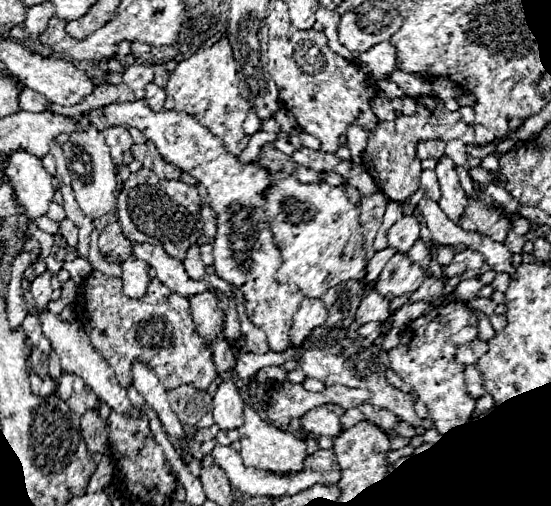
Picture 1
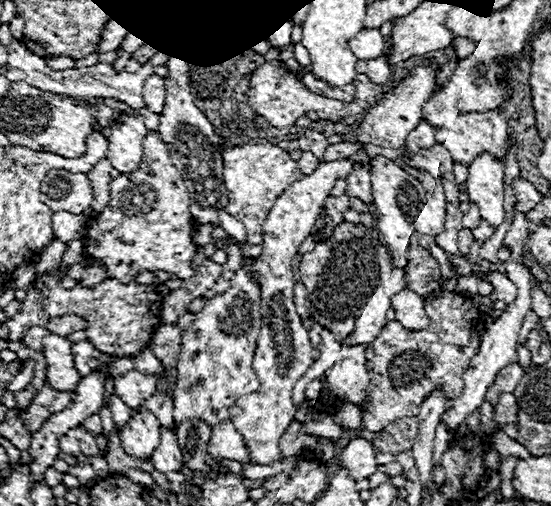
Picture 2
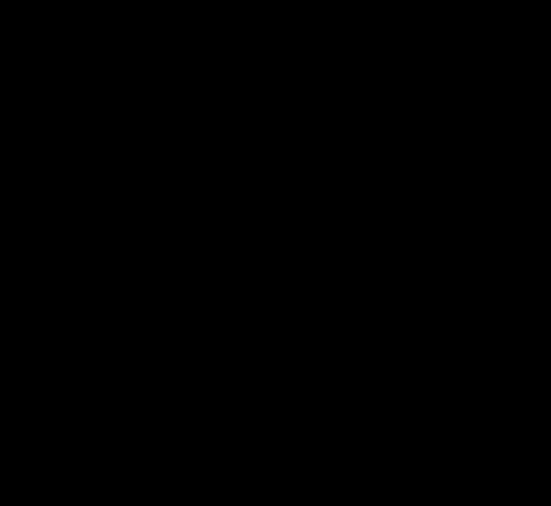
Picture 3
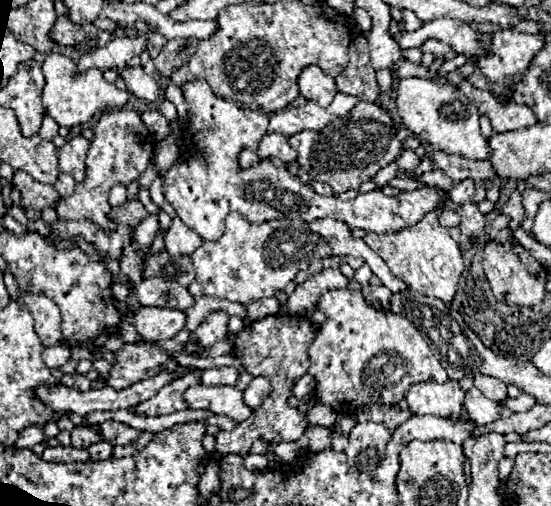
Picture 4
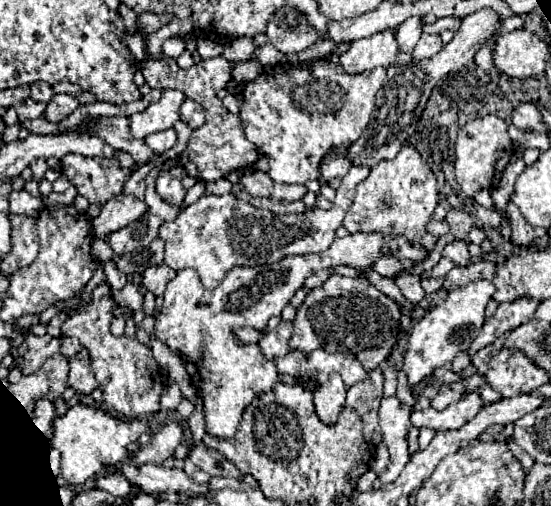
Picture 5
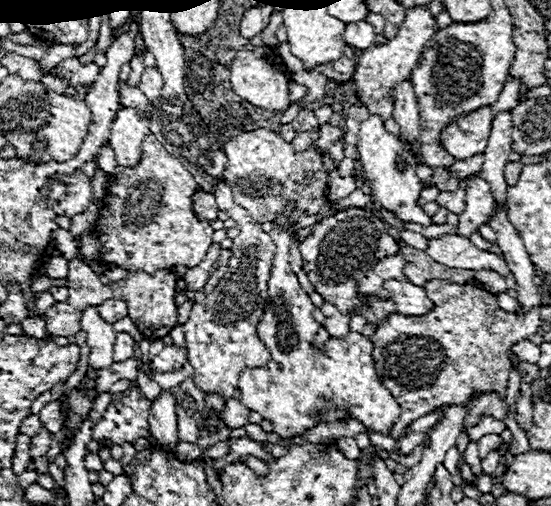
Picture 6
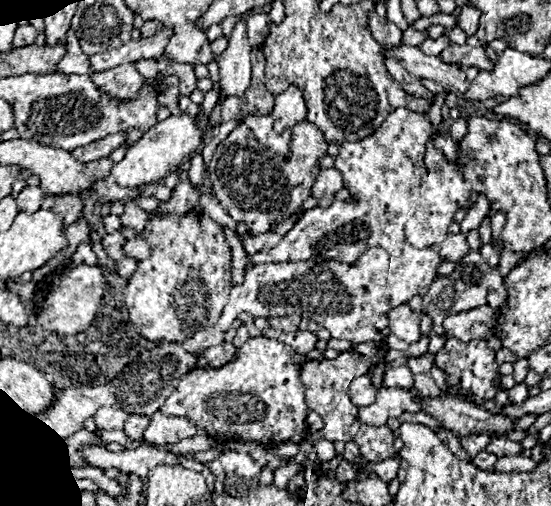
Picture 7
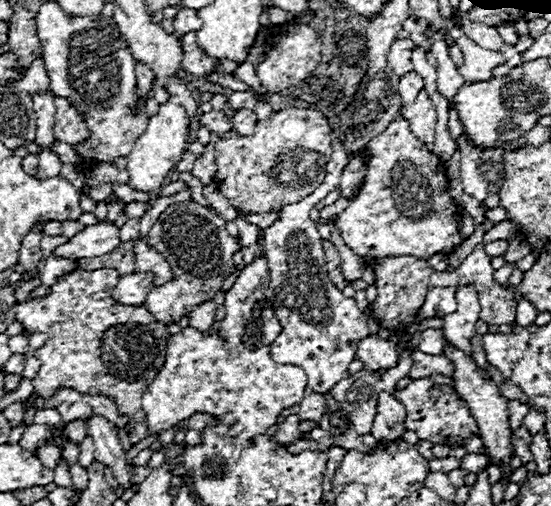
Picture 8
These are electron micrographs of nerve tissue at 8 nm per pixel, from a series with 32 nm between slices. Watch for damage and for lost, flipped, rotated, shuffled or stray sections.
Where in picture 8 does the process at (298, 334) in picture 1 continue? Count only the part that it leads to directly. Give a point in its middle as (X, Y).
(311, 409)

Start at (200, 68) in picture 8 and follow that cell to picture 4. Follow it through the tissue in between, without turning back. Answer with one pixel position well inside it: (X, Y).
(531, 198)

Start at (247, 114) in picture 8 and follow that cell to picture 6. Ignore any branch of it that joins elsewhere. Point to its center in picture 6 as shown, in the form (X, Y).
(302, 141)

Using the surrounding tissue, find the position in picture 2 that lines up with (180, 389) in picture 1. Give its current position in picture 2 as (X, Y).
(402, 420)

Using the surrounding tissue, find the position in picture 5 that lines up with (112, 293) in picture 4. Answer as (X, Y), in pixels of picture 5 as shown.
(91, 249)

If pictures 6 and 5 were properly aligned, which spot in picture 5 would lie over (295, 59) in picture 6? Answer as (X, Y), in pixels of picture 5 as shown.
(512, 183)

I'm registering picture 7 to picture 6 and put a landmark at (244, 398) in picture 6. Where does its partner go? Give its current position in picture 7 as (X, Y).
(436, 239)

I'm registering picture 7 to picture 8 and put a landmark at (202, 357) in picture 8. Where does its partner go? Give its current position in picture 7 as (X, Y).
(370, 174)

